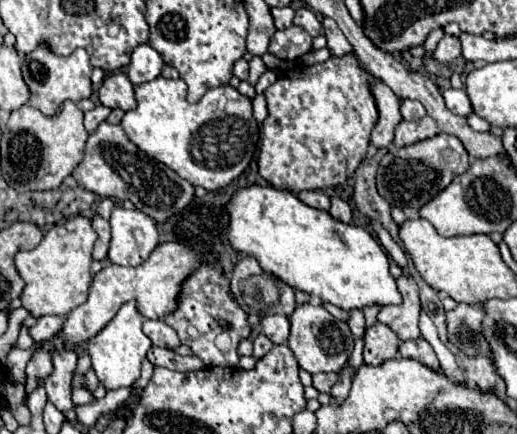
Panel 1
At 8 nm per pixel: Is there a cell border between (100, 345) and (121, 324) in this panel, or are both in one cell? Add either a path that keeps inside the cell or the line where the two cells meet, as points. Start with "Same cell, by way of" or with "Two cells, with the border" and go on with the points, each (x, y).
Same cell, by way of (111, 337)

